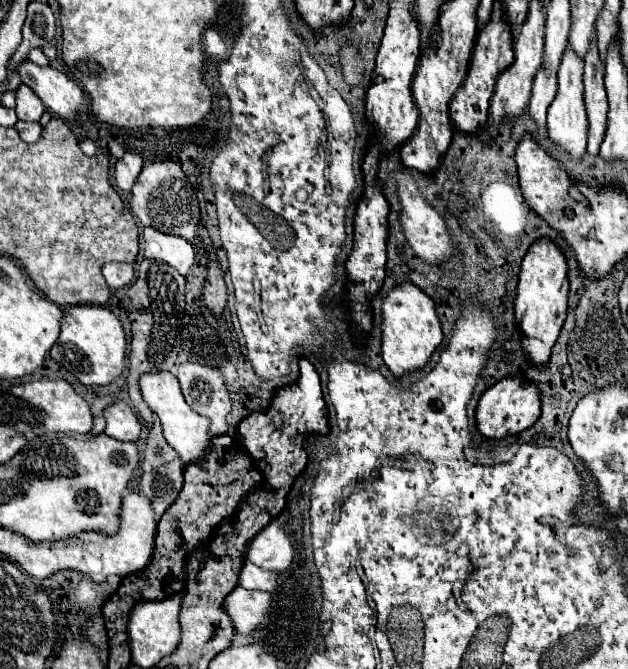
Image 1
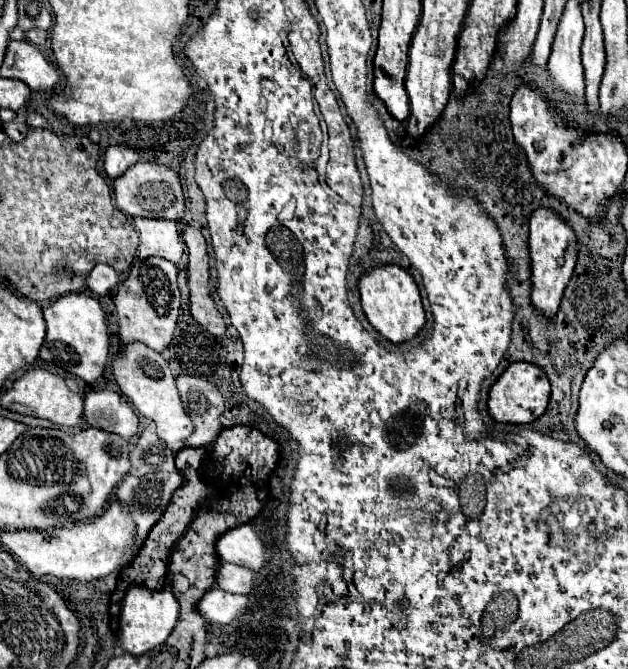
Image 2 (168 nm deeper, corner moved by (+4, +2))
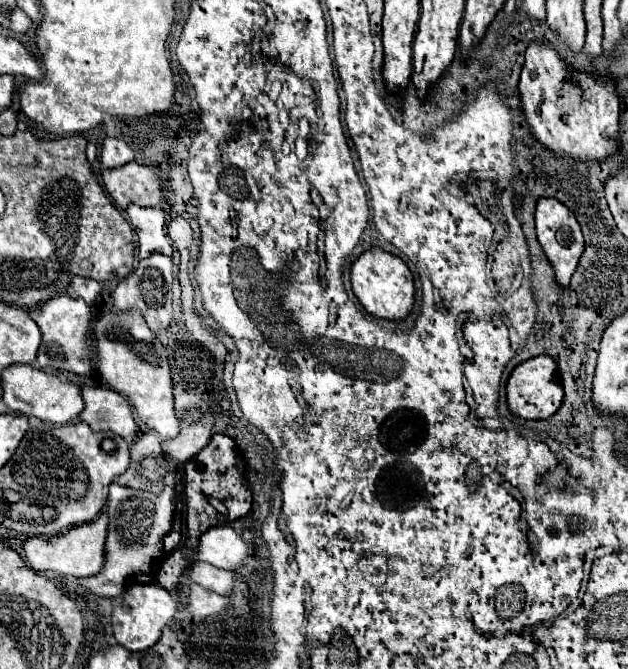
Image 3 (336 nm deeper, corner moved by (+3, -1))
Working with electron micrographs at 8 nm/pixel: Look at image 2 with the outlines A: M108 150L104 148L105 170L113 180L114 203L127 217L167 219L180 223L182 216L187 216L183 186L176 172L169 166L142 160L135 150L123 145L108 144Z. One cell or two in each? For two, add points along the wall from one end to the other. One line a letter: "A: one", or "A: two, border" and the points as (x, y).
A: two, border (140, 158), (127, 169), (113, 180)

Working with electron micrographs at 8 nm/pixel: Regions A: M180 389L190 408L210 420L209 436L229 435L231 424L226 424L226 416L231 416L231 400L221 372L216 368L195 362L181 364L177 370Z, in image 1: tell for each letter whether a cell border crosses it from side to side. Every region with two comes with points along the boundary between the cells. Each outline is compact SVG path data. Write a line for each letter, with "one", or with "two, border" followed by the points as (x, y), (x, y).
A: one

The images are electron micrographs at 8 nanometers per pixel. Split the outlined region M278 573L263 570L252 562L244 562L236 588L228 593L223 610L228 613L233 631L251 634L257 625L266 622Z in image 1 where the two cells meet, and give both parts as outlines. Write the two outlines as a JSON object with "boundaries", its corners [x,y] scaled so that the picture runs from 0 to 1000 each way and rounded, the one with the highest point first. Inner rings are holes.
{"boundaries":[[[[389,840],[382,852],[382,862],[377,876],[392,879],[392,882],[416,882],[435,885],[443,867],[443,857],[428,852],[419,852],[401,840]]],[[[377,876],[363,886],[355,912],[363,916],[371,943],[379,948],[400,948],[409,934],[424,930],[432,904],[432,886],[416,882],[392,882]]]]}

